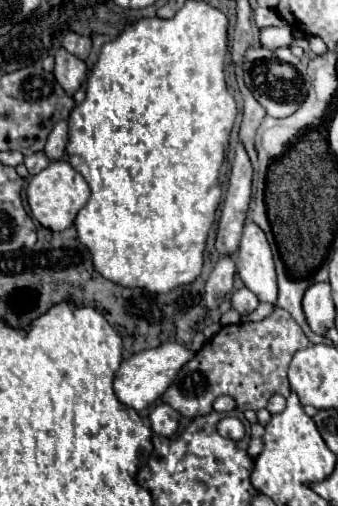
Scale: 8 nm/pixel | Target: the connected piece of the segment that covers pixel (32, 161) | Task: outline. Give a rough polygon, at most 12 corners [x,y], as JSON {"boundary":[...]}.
{"boundary":[[44,152],[24,158],[28,172],[34,174],[50,164]]}

